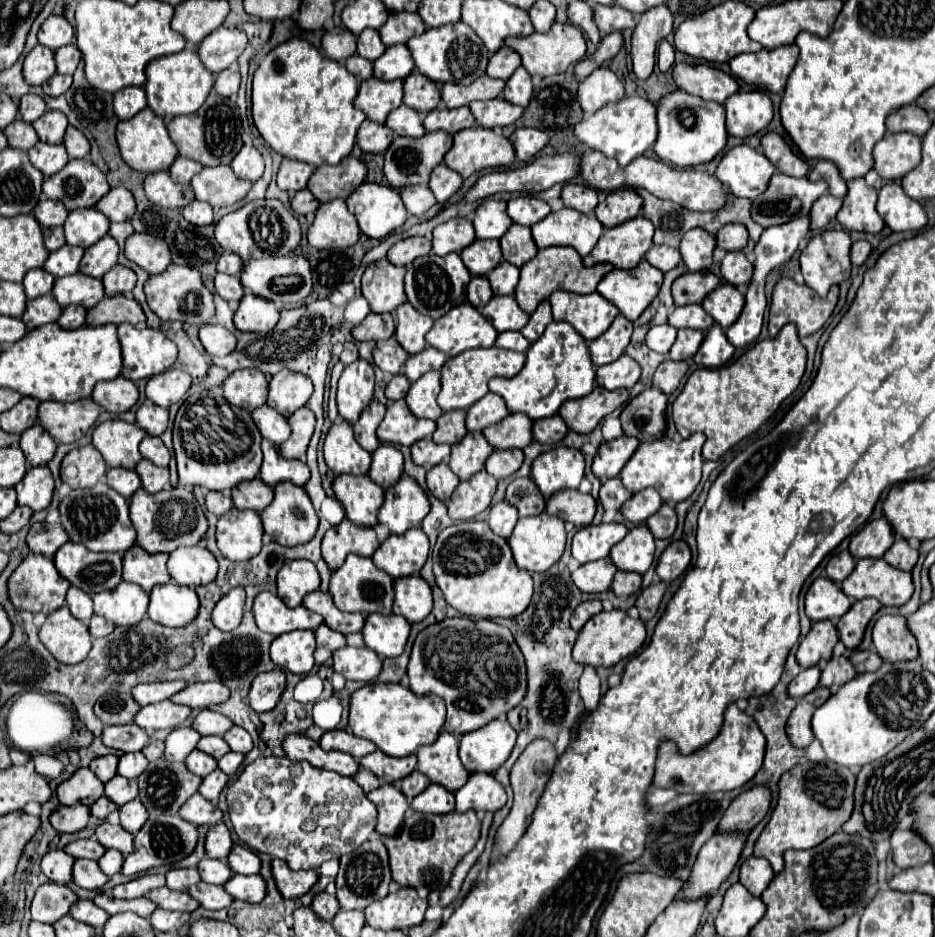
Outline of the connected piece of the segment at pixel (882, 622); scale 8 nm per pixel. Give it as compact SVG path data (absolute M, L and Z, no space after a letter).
M883 615L873 627L873 645L883 661L911 661L917 659L917 641L907 629L905 617Z

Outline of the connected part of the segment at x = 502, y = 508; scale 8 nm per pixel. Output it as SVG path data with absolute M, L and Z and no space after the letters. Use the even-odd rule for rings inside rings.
M501 501L497 505L491 507L489 513L489 525L491 531L495 531L499 537L509 537L517 525L517 509L513 505L509 505L507 501Z

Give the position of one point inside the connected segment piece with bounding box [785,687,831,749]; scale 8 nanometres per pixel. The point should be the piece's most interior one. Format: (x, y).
(799, 727)

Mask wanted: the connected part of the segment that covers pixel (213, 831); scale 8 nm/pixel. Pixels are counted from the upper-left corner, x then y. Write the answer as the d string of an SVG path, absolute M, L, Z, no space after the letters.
M223 823L211 825L205 837L205 853L211 859L225 859L229 855L229 847L233 845L229 829Z

